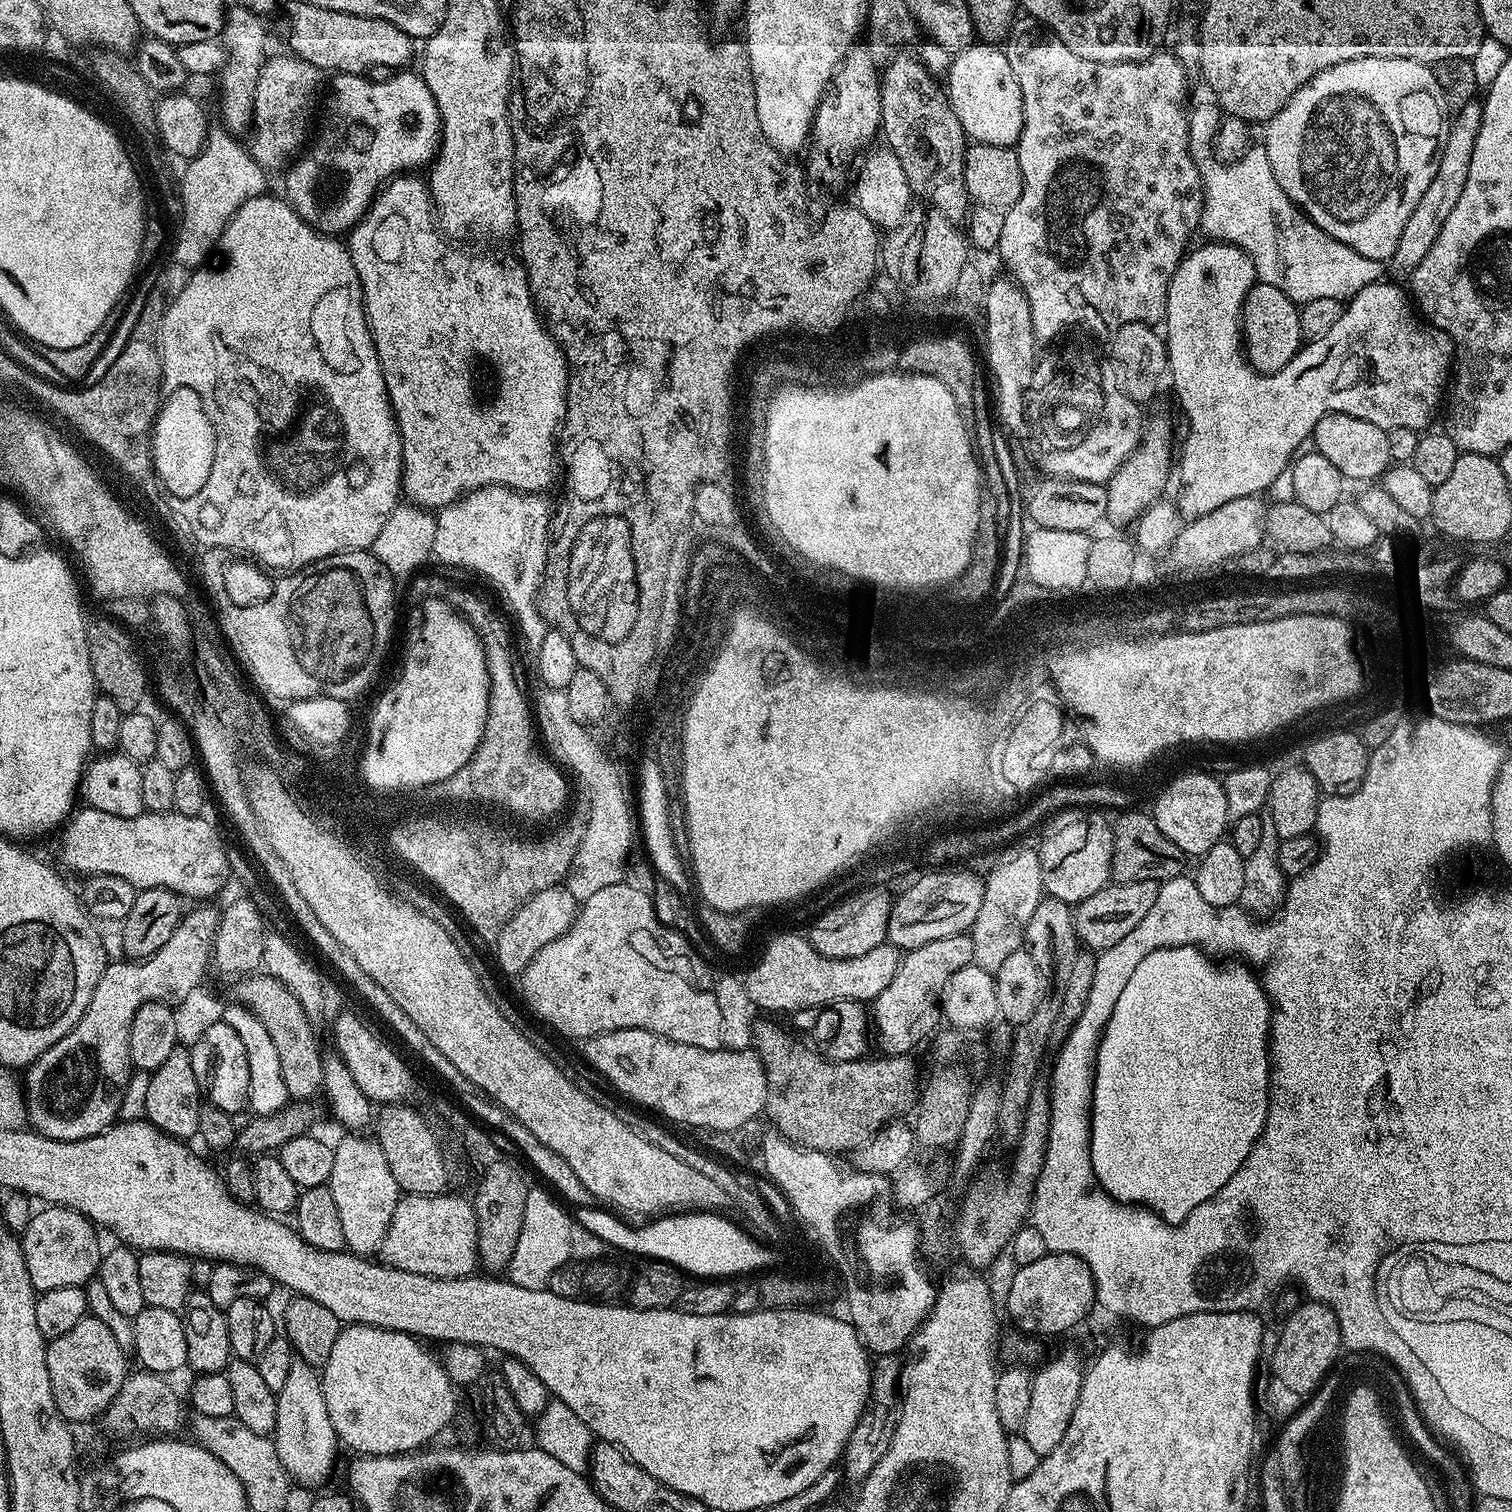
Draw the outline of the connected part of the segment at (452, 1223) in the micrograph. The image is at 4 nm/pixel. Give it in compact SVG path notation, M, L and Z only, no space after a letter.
M453 1194L438 1196L405 1195L396 1207L396 1217L388 1227L388 1237L379 1250L383 1263L398 1270L410 1270L410 1274L426 1274L435 1280L458 1280L477 1271L478 1253L476 1251L476 1210L471 1199L463 1200Z

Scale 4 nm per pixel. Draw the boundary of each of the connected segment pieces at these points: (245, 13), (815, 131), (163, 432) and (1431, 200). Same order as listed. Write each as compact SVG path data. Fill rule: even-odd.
M239 2L225 9L224 26L220 41L224 46L225 61L218 74L220 80L220 120L221 125L235 136L243 135L252 123L253 90L261 67L268 57L266 50L266 28L257 13Z
M853 46L846 55L844 55L844 61L840 64L840 67L836 69L836 75L832 77L832 83L830 85L830 91L825 95L824 99L820 102L820 109L816 112L816 118L812 122L812 131L810 133L810 149L812 148L812 153L808 156L808 164L806 163L806 172L813 181L816 180L832 180L836 176L836 172L840 172L844 168L844 159L847 158L848 152L856 152L859 148L867 149L869 145L873 143L872 139L877 139L878 133L881 131L880 127L880 78L881 73L878 71L878 64L876 68L876 60L872 55L874 55L873 49L871 47L865 46L865 48L860 48L861 46Z
M189 387L171 389L161 403L156 422L153 425L153 464L161 487L165 487L178 500L193 497L210 476L215 449L216 432L213 430L213 424L205 412L204 404L198 394L195 394L194 390L190 390Z
M1469 102L1455 113L1453 120L1456 121L1453 124L1451 121L1447 125L1442 137L1438 170L1434 170L1434 178L1430 182L1430 186L1426 186L1418 206L1414 206L1405 228L1402 229L1402 234L1398 238L1398 246L1394 246L1390 272L1396 276L1411 277L1418 262L1422 262L1422 258L1426 258L1430 246L1434 246L1434 238L1438 238L1438 230L1442 230L1446 218L1450 218L1450 213L1454 211L1458 197L1461 196L1462 189L1466 186L1466 178L1470 175L1470 157L1474 154L1474 142L1478 138L1478 130L1482 122L1482 107L1479 103Z

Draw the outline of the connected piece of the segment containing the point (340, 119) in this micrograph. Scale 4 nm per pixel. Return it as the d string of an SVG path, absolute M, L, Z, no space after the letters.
M400 70L395 74L385 75L388 76L385 80L367 80L367 75L364 74L336 74L331 77L332 97L328 100L328 117L324 120L324 129L321 130L320 137L316 141L314 141L315 139L311 141L312 148L310 144L299 153L298 159L287 169L288 177L284 180L285 193L283 192L283 195L292 205L293 210L312 228L329 234L347 233L364 217L365 212L368 211L368 205L376 199L377 192L385 182L391 180L393 176L420 170L416 168L422 167L423 164L428 166L433 163L440 146L440 115L438 106L434 102L434 94L430 94L430 86L426 86L423 75L413 72L412 70Z

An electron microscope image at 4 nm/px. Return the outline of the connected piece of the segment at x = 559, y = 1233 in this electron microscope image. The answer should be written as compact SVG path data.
M529 1187L526 1194L526 1210L522 1213L522 1234L518 1234L518 1246L514 1246L514 1254L506 1269L507 1279L530 1290L547 1289L548 1279L573 1259L573 1217L570 1212L568 1214L568 1208L547 1187L541 1187Z

